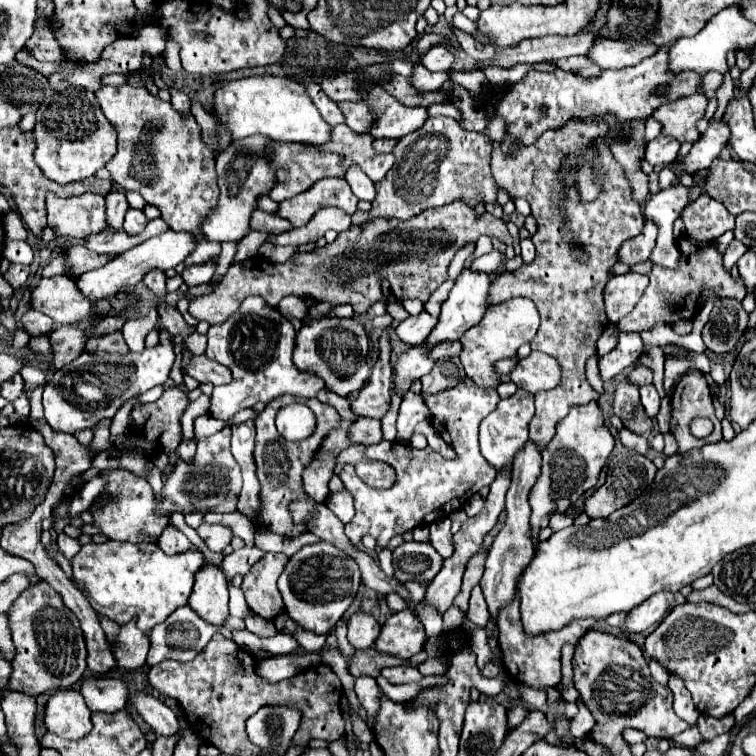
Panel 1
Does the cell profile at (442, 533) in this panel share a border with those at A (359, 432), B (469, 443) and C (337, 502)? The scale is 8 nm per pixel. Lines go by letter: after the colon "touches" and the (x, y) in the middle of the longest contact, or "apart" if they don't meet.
A: apart
B: touches (440, 518)
C: apart

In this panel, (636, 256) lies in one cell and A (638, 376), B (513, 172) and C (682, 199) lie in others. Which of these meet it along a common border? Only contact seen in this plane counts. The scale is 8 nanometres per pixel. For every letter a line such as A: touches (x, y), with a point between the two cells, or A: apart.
A: apart
B: touches (630, 239)
C: touches (653, 223)

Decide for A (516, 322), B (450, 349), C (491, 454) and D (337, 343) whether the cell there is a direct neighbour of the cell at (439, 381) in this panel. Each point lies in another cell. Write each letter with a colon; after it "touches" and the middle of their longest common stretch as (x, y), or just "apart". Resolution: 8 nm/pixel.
A: touches (463, 367)
B: touches (446, 356)
C: apart
D: apart

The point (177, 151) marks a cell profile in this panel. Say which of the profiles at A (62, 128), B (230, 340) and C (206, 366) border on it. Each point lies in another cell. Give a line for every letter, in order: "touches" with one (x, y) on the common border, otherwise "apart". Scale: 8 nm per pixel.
A: touches (110, 124)
B: apart
C: apart

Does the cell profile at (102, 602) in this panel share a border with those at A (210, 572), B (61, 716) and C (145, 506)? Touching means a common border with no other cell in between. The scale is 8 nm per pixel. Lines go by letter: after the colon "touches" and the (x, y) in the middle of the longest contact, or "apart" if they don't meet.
A: touches (194, 581)
B: apart
C: touches (131, 541)

